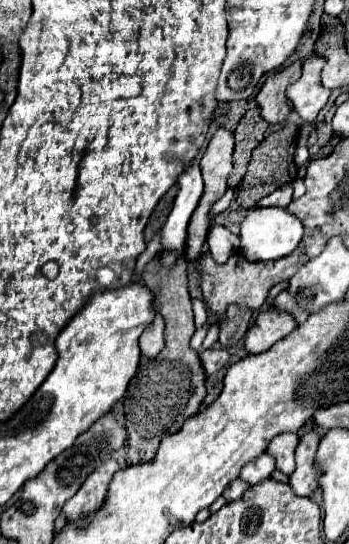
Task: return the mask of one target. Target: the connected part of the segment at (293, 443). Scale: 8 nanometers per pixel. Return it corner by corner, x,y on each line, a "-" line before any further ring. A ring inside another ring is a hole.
281,433
277,435
269,447
267,447
267,453
275,459
277,463
277,469
285,475
291,475
291,471
295,469
295,459
293,459
293,451
299,443
299,437
297,433

